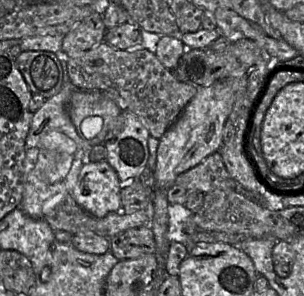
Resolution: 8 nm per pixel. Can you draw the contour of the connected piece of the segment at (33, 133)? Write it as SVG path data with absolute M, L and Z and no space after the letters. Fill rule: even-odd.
M63 69L61 91L46 99L44 105L34 112L30 131L25 143L23 162L23 196L20 208L30 217L44 219L62 201L70 197L82 166L89 161L92 146L79 135L67 108L69 98L77 90L70 82L67 69Z

